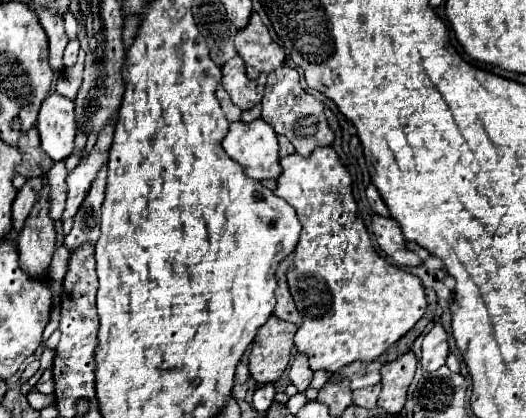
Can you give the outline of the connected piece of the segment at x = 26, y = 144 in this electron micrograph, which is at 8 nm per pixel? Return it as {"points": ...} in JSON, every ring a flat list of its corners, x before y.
{"points":[[30,129,18,139,18,149,22,155,22,163,16,167,16,173,20,173,26,179,42,177,54,165,54,161,46,155,46,151,42,151,36,129]]}

